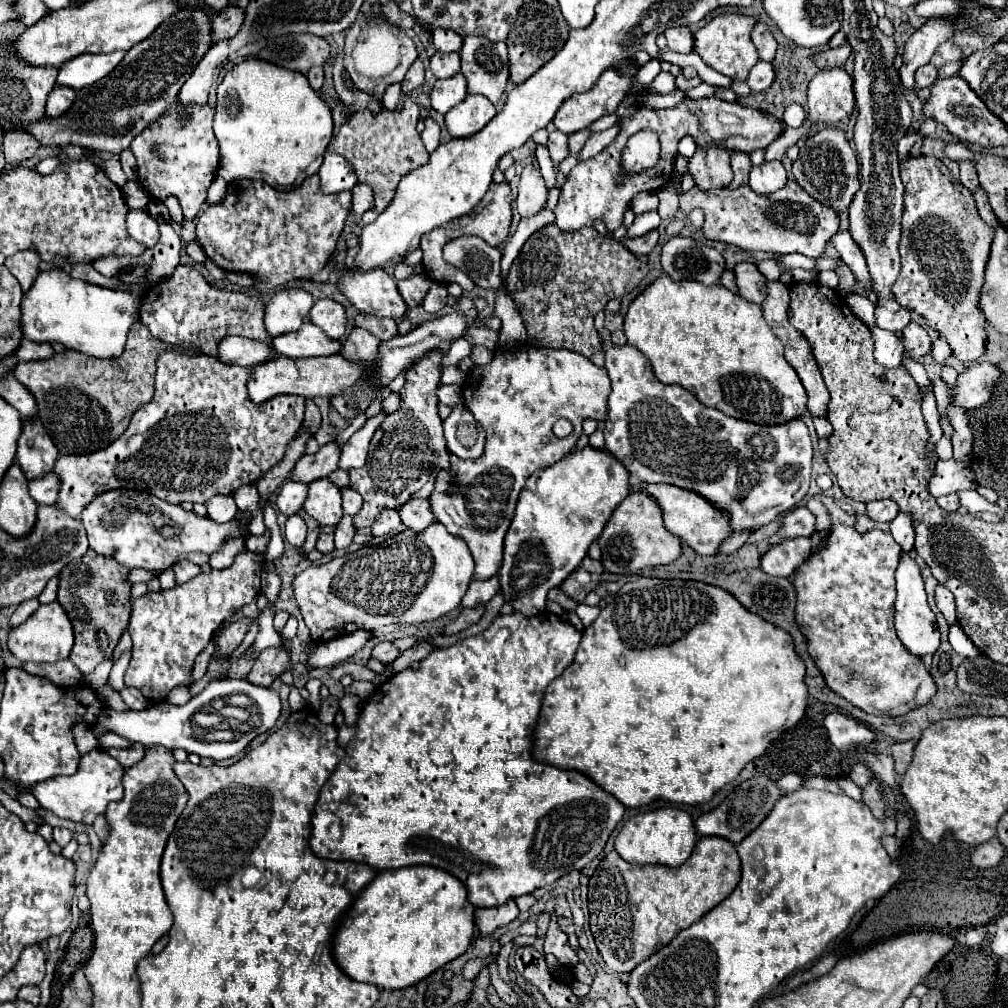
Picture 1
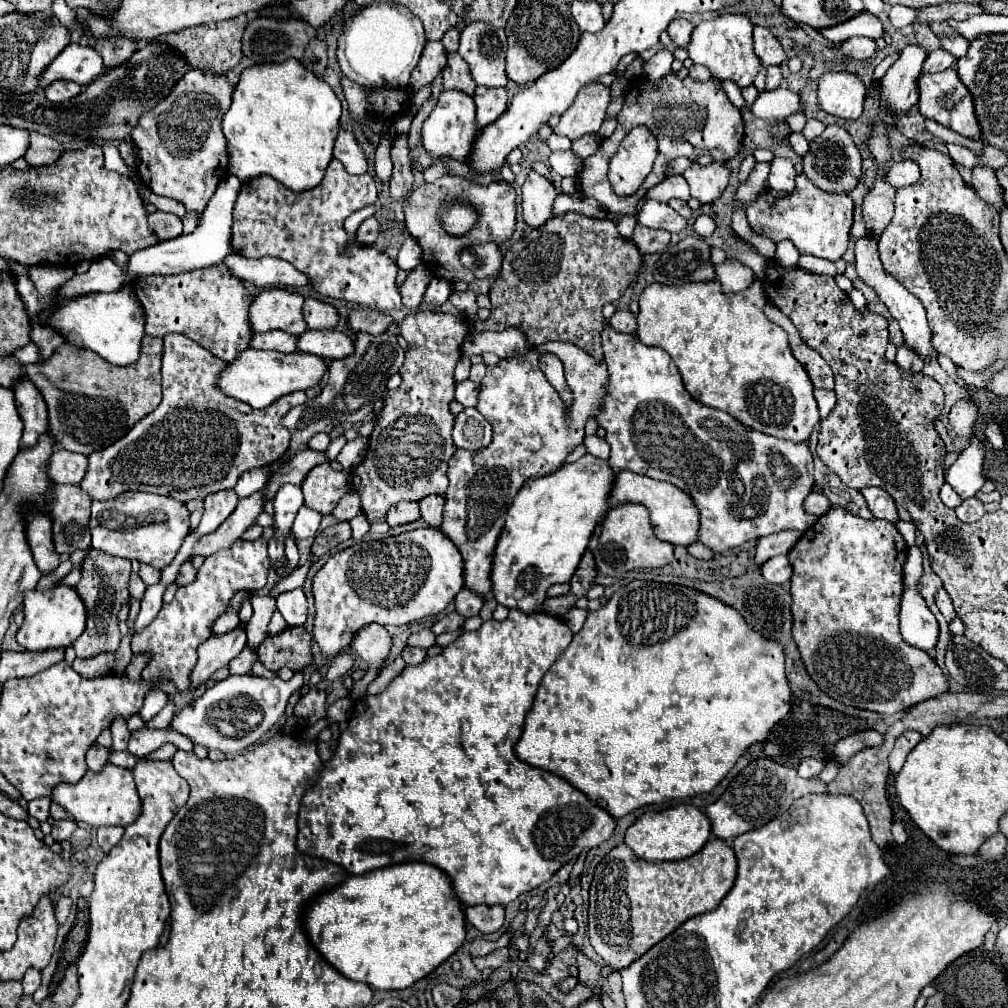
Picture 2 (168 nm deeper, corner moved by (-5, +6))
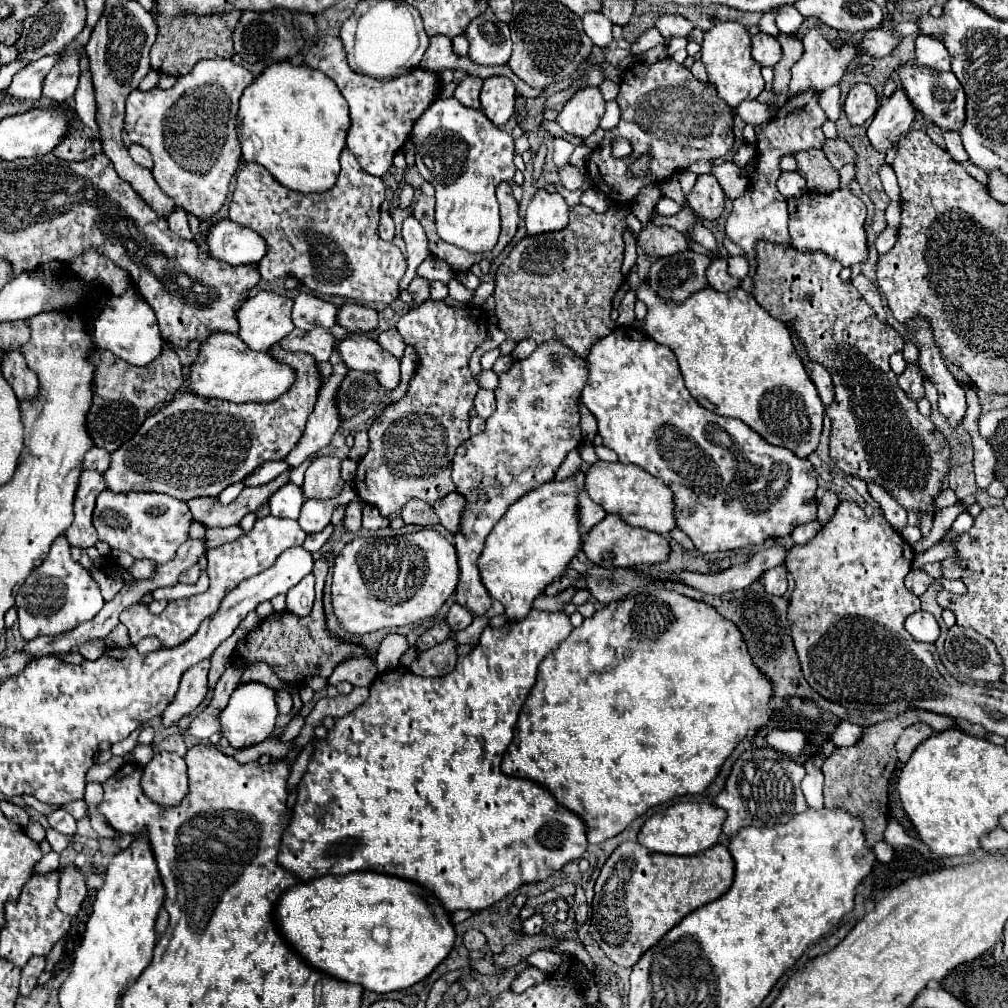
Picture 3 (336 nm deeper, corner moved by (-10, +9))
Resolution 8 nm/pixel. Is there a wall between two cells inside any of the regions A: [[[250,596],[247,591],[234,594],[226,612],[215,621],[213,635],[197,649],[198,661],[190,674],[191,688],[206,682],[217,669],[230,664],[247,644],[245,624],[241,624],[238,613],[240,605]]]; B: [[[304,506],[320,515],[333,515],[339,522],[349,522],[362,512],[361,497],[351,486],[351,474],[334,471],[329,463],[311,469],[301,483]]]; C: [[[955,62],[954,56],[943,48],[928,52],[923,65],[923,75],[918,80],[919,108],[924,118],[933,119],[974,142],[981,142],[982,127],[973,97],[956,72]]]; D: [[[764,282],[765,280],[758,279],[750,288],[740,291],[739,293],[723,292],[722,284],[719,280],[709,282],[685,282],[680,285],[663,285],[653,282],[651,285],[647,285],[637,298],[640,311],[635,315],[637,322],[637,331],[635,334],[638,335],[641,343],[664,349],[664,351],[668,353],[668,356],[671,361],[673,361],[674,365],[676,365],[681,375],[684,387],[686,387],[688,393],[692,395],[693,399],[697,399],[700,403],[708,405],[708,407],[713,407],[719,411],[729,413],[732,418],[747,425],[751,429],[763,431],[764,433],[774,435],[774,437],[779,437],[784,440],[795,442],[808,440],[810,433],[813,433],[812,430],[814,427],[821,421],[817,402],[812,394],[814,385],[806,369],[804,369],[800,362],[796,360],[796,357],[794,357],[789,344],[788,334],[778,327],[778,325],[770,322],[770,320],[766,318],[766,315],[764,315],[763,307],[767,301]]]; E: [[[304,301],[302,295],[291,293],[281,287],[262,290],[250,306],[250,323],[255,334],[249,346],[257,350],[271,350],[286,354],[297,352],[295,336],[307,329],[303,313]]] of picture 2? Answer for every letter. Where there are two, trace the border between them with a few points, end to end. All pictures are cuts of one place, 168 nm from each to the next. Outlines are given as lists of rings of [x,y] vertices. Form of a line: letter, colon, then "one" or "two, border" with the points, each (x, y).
A: two, border (240, 624), (226, 632), (213, 634)
B: two, border (351, 486), (338, 501), (332, 512), (333, 514)
C: two, border (954, 66), (933, 73), (923, 73)
D: one
E: two, border (255, 333), (280, 329), (294, 336)

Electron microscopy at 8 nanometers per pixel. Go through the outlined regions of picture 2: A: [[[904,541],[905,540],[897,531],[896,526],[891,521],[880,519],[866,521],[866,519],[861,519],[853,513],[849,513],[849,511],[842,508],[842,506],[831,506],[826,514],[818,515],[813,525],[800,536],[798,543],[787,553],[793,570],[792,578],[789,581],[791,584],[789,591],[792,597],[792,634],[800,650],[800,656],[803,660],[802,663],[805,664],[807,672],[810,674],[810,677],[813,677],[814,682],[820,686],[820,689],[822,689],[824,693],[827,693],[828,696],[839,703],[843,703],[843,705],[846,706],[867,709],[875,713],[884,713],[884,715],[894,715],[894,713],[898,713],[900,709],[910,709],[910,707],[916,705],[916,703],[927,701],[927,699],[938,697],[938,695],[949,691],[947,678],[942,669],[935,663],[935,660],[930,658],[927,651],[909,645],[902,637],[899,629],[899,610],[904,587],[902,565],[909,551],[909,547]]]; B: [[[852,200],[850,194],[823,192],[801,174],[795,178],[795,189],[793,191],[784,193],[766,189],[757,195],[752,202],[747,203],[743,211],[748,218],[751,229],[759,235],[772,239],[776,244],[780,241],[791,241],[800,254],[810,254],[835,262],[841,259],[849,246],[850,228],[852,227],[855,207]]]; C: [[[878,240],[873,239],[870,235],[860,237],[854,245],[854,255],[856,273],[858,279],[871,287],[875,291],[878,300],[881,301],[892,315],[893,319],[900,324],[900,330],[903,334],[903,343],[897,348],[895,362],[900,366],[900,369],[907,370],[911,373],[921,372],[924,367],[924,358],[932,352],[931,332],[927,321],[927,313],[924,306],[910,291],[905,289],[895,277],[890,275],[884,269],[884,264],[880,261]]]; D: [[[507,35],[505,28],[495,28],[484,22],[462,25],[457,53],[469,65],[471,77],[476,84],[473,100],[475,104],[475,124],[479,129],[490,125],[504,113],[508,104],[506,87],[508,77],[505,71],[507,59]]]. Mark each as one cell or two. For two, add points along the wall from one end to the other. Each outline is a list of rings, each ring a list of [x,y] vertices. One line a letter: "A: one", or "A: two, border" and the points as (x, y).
A: one
B: one
C: two, border (903, 342), (913, 349), (923, 359)
D: two, border (476, 86), (503, 86), (505, 88)

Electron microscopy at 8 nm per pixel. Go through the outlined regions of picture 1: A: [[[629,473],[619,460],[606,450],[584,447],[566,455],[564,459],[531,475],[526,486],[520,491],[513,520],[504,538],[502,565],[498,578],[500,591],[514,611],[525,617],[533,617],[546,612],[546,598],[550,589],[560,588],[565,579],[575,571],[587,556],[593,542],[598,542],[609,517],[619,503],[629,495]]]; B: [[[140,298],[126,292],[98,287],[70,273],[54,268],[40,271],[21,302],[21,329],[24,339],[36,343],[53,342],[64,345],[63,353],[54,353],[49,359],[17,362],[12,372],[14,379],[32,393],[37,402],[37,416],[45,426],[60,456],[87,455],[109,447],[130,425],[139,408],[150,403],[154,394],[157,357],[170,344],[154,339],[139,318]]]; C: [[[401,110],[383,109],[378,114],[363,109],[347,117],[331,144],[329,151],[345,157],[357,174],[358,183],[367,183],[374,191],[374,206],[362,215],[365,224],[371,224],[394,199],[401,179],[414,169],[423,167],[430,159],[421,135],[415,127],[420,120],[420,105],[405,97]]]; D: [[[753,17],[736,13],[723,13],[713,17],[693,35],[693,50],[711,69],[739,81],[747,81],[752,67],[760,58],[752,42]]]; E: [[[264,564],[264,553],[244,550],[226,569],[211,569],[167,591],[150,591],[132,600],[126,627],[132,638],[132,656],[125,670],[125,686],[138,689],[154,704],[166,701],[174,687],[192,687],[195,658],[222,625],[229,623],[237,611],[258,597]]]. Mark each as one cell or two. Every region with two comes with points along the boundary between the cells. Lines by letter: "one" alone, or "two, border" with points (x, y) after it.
A: one
B: two, border (139, 320), (130, 327), (124, 350), (118, 356), (97, 358), (79, 350), (67, 349)
C: one
D: one
E: one

